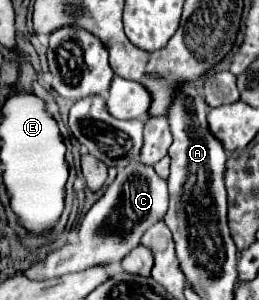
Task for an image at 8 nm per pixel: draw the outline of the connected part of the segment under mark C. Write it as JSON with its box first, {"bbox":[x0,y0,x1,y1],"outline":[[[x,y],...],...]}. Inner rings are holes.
{"bbox":[23,162,169,280],"outline":[[[133,162],[117,174],[113,184],[85,214],[79,226],[77,246],[67,248],[67,244],[63,244],[55,250],[49,250],[43,260],[33,262],[23,274],[29,276],[31,280],[49,280],[71,272],[81,272],[97,264],[107,266],[107,264],[121,262],[129,254],[129,250],[139,244],[145,230],[155,222],[163,220],[167,212],[167,202],[169,202],[169,194],[167,194],[165,180],[161,180],[151,166]],[[107,230],[125,230],[125,232],[107,232]]]}

